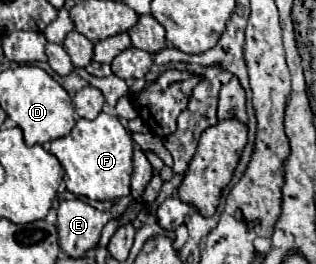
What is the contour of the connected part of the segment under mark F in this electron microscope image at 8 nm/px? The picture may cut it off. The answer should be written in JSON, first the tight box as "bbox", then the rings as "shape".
{"bbox":[52,113,132,201],"shape":[[[100,113],[96,119],[78,119],[70,135],[52,141],[52,153],[62,163],[66,175],[66,189],[74,195],[82,195],[98,201],[116,201],[130,195],[132,175],[132,135],[118,117]]]}

